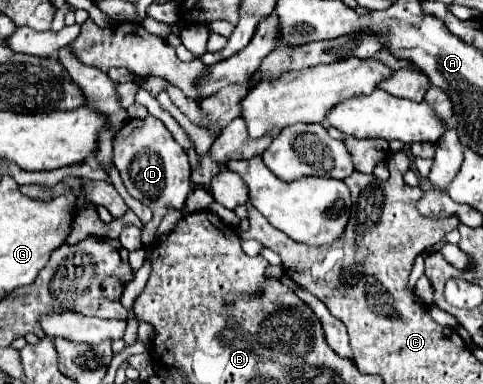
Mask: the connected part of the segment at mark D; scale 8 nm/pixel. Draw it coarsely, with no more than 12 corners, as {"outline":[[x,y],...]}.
{"outline":[[156,117],[114,137],[126,191],[182,209],[192,189],[186,151]]}

